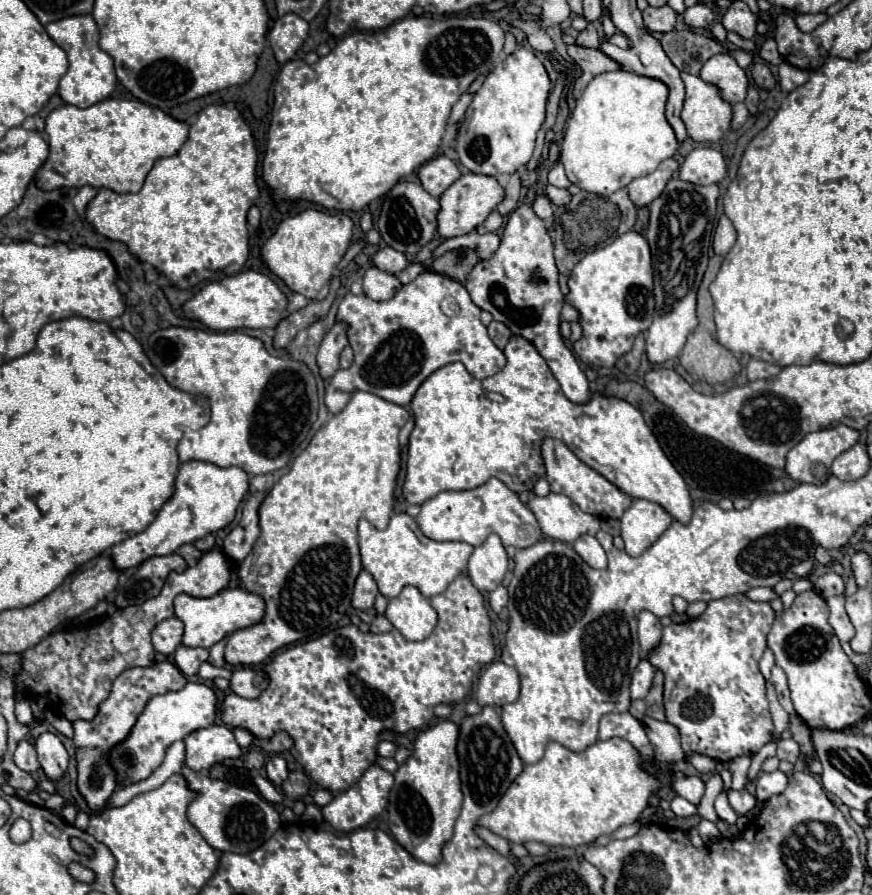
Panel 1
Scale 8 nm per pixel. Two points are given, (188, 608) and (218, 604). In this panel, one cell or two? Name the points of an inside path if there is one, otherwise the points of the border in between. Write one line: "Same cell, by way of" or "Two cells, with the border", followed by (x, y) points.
Same cell, by way of (203, 605)

